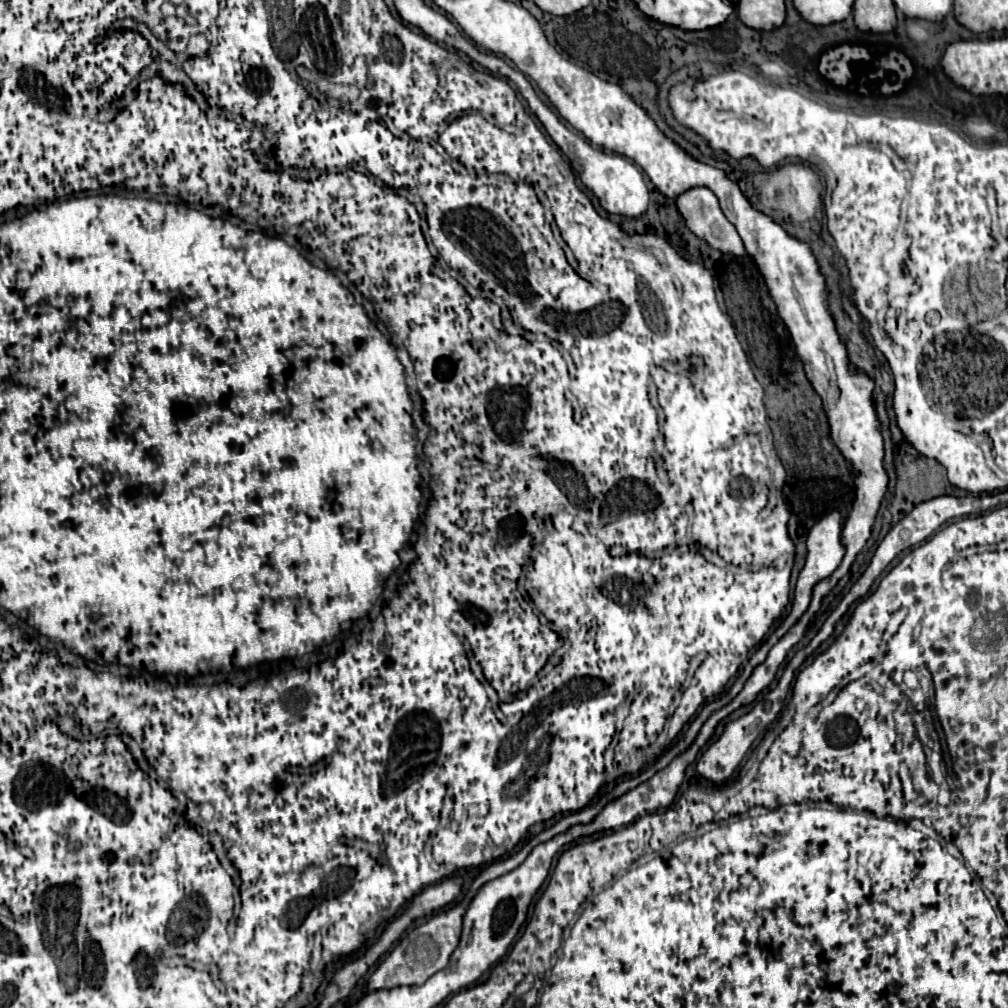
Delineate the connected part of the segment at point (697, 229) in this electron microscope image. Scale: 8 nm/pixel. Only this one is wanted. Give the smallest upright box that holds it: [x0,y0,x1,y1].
[676,186,746,256]

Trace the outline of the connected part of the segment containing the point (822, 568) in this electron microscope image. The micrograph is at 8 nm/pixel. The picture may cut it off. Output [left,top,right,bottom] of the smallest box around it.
[746,512,844,672]

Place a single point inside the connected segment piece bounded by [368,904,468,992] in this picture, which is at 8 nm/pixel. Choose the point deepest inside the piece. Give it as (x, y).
(425, 950)

